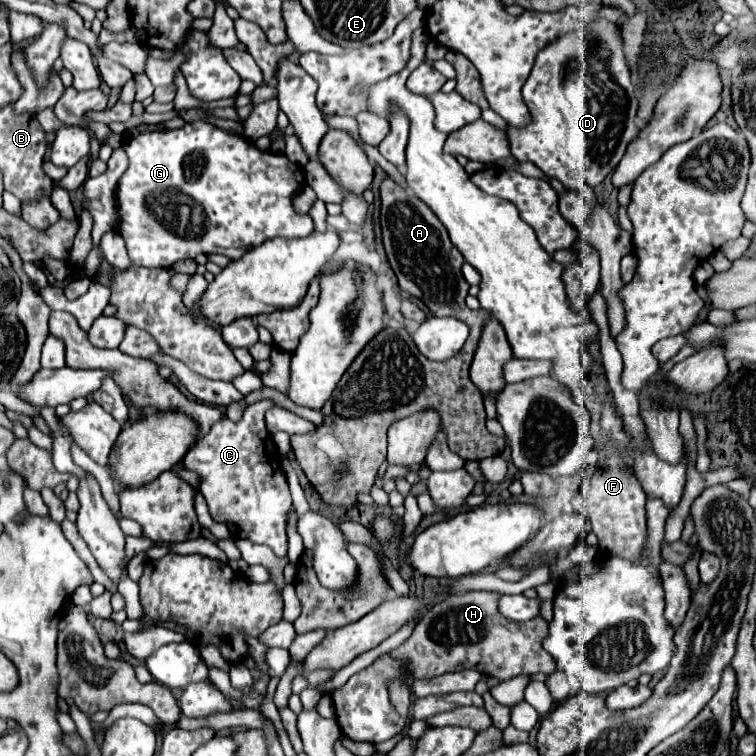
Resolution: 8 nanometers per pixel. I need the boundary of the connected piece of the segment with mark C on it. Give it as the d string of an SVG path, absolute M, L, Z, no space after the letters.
M261 400L245 408L243 418L239 422L231 422L229 418L223 418L217 422L211 432L183 458L183 464L187 470L197 472L203 482L201 482L201 494L207 500L209 512L215 522L227 524L229 532L239 538L247 538L255 544L265 544L269 546L277 556L287 554L287 510L291 508L291 492L287 486L287 478L281 472L281 462L277 448L273 444L271 434L265 428L265 412L275 406L273 400Z

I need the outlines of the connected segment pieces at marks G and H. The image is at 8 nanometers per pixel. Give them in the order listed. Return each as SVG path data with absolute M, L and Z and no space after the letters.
M195 122L195 124L185 124L179 130L155 130L155 132L145 132L139 134L135 138L129 138L123 144L127 156L129 156L129 168L127 172L121 176L119 184L117 184L117 202L119 202L119 216L121 216L121 224L119 224L119 234L125 238L127 244L127 252L131 256L131 262L135 266L145 266L145 268L171 268L175 262L185 260L185 258L195 258L197 254L223 254L231 260L241 258L247 250L263 244L265 240L271 240L275 236L283 236L283 238L303 238L309 236L313 232L313 220L311 216L299 216L293 210L293 196L295 192L305 184L305 170L299 164L291 164L291 160L285 154L275 154L275 152L263 152L259 150L251 140L237 136L233 132L221 130L209 122Z
M471 590L459 596L447 596L443 604L427 610L425 616L417 622L411 638L401 644L395 654L407 662L407 668L413 670L415 678L435 678L447 672L459 670L479 670L497 680L509 680L517 674L551 674L557 670L553 656L543 650L543 640L549 632L549 624L537 616L523 624L507 620L499 612L497 592Z

